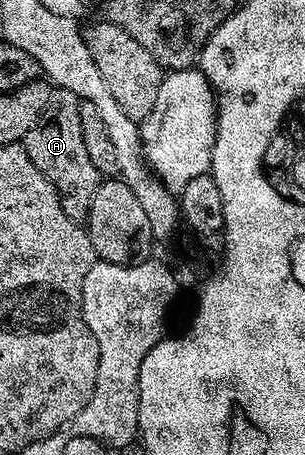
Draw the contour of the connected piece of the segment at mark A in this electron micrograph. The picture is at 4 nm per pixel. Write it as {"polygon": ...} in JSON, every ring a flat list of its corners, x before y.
{"polygon":[[60,88,52,91,51,101,47,103,47,108,41,114,41,118,29,130,29,134,24,136,21,143,29,154,29,158,45,174,47,179,53,182,53,186,59,191,59,201,69,214,71,220,80,222,86,221,89,214,89,206,93,202,93,194,97,194,101,183,101,177,97,166,93,166,93,161,89,159,89,153,85,150,85,138,81,134,81,114,79,113,80,99,74,96,69,90]]}

